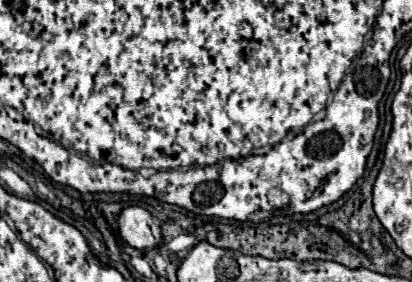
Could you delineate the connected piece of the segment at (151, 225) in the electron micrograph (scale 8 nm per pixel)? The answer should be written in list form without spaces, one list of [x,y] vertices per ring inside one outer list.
[[[124,207],[118,215],[118,231],[122,239],[136,249],[152,249],[162,241],[160,225],[142,207]]]

